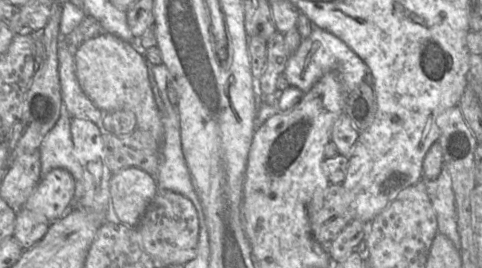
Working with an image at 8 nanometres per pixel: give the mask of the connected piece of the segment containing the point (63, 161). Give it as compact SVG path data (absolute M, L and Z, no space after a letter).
M62 111L53 128L43 138L40 146L41 175L48 174L53 169L66 169L71 174L75 168L73 141L70 131L70 116Z

